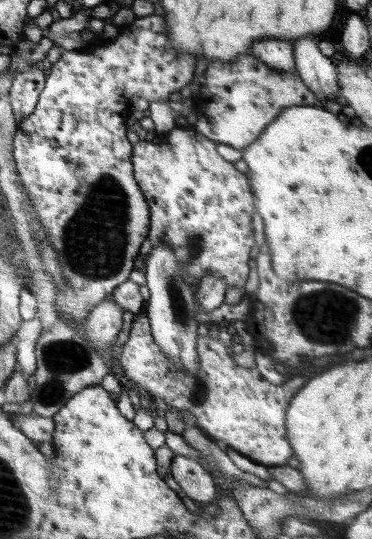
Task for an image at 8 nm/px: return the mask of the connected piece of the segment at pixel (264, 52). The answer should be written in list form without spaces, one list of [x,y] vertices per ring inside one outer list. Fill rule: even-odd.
[[[263,40],[249,54],[273,70],[296,72],[293,46],[287,40]]]

